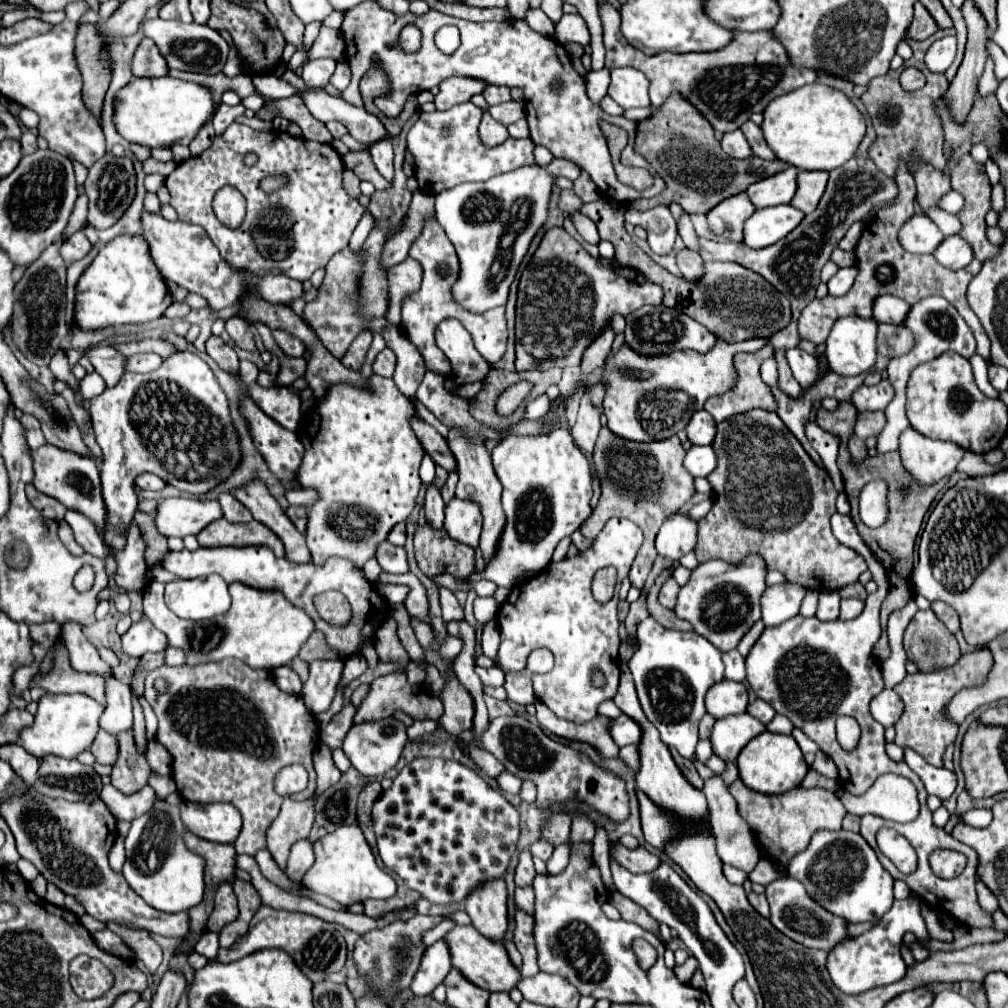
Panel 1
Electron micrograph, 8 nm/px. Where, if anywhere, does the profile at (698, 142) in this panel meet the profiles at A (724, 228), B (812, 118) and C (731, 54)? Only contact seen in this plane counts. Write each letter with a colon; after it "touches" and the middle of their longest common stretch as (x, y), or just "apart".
A: touches (723, 200)
B: touches (783, 161)
C: touches (693, 104)

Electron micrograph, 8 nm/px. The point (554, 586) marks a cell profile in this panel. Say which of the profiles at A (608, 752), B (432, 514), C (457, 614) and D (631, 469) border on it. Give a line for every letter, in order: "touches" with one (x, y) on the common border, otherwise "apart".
A: touches (564, 718)
B: apart
C: apart
D: touches (631, 522)

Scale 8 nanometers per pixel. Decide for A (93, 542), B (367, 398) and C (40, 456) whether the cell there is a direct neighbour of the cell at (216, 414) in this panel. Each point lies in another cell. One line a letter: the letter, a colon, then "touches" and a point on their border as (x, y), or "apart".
A: touches (103, 542)
B: apart
C: touches (102, 497)

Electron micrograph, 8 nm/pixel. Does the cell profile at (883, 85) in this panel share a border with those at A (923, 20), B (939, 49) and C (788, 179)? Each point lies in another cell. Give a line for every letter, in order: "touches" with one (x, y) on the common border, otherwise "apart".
A: touches (924, 38)
B: touches (927, 51)
C: apart

